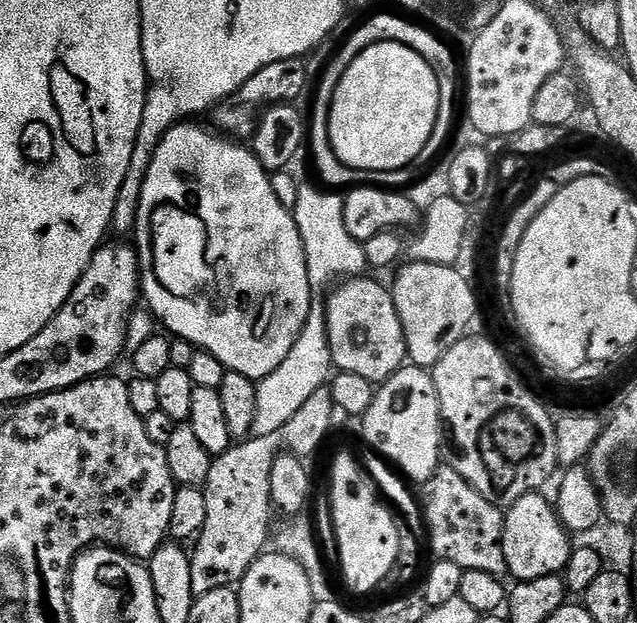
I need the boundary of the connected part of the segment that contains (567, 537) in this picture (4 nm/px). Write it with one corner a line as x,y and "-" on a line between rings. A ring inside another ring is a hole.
541,492
524,495
515,505
509,506
504,513
506,519
504,531
502,532
504,559
506,560
509,576
514,576
513,580
515,582
540,579
544,575
552,575
553,573
561,574
570,558
572,548
571,534
562,526
562,521
558,518
557,508
551,502
549,505
542,496

